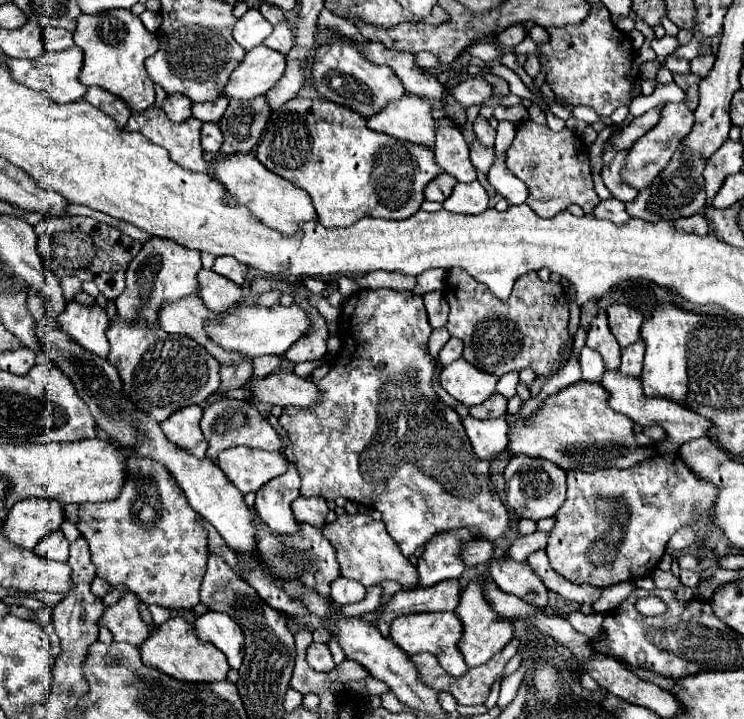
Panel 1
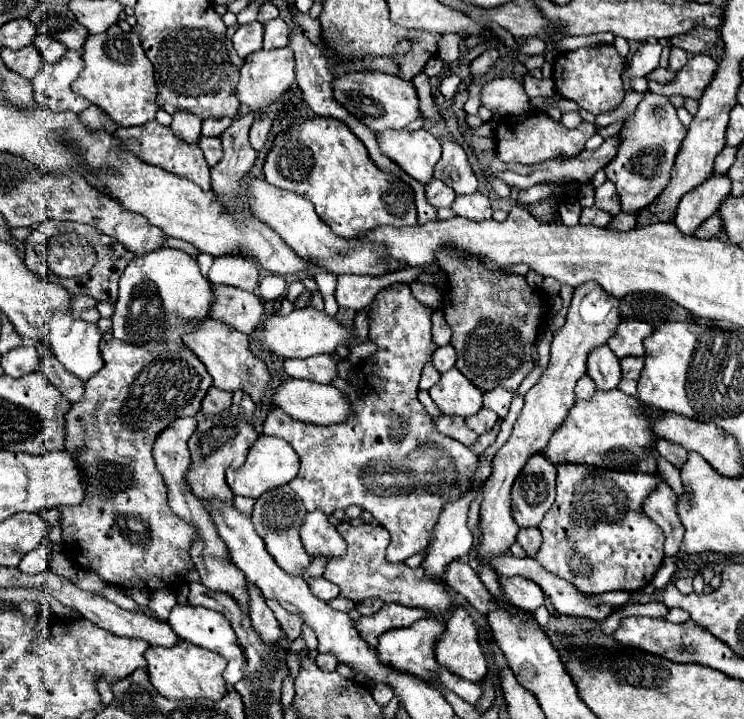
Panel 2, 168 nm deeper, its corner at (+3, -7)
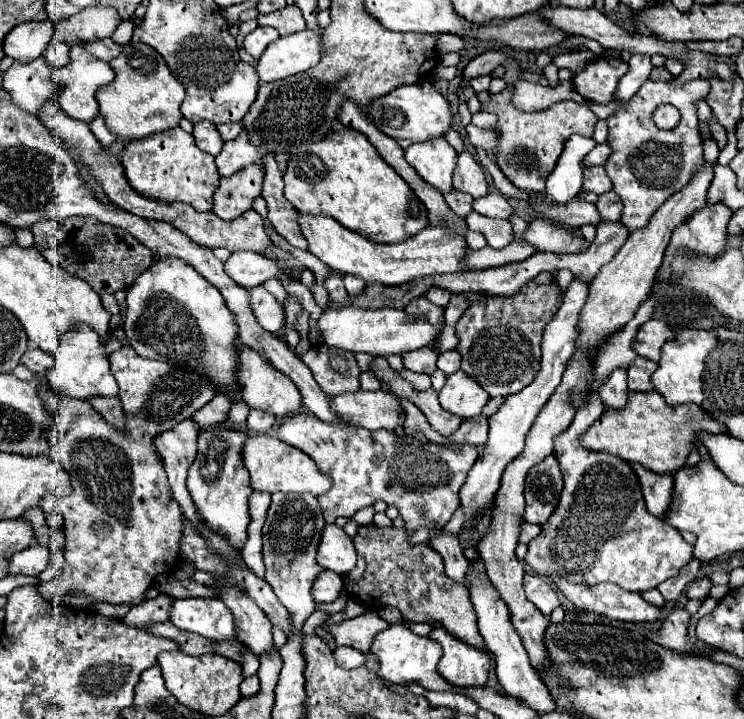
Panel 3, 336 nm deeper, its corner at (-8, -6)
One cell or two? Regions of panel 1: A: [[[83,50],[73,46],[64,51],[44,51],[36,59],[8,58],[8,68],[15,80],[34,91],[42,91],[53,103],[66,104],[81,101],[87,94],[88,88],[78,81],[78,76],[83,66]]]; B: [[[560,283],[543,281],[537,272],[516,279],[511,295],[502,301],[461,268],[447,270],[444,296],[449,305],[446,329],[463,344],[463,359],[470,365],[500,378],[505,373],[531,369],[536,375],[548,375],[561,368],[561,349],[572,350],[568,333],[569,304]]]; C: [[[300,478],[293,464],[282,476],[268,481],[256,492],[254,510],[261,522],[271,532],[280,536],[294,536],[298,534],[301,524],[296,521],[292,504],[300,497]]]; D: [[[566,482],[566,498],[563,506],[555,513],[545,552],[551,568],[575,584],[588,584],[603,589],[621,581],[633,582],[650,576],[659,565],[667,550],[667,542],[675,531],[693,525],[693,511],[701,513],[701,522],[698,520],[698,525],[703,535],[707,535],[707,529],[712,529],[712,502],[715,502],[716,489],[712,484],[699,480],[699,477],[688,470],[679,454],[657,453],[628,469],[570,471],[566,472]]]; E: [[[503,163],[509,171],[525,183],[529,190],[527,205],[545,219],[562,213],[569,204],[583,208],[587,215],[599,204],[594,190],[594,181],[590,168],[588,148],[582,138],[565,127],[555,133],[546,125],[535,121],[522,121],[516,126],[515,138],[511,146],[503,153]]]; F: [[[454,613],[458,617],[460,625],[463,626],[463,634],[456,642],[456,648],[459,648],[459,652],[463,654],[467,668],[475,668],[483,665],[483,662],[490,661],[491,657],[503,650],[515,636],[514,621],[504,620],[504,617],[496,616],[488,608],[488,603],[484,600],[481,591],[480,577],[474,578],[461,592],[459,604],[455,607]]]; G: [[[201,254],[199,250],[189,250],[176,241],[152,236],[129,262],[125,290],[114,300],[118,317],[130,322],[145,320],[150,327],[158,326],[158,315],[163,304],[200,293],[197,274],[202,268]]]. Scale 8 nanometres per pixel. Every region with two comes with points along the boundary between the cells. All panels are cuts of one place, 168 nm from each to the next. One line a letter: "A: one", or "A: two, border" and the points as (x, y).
A: one
B: one
C: one
D: one
E: one
F: one
G: one

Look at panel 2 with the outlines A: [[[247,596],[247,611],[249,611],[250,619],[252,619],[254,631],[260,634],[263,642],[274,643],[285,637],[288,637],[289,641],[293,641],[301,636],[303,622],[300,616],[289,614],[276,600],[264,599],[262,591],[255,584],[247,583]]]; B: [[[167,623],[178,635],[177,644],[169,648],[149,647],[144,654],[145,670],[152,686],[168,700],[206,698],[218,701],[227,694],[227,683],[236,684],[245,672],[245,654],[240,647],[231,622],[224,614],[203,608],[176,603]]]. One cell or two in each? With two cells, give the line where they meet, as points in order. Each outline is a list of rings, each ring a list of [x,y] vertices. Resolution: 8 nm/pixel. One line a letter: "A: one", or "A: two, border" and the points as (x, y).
A: two, border (265, 599), (265, 604), (285, 636)
B: two, border (179, 639), (187, 639), (196, 645), (221, 655), (226, 661), (222, 675), (227, 682)

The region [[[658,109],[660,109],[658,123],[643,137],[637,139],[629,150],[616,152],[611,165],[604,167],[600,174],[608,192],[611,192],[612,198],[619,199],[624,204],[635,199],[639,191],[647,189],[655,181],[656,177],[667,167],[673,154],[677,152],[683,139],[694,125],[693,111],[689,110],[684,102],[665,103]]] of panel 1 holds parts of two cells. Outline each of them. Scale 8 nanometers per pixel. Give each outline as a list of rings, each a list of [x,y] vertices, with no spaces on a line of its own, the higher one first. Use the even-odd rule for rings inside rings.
[[[684,102],[665,103],[665,105],[659,106],[658,109],[660,109],[658,123],[631,145],[621,169],[621,179],[626,185],[638,192],[647,189],[667,167],[667,164],[673,158],[673,154],[677,152],[683,139],[694,125],[693,111],[689,110]]]
[[[628,150],[623,152],[616,152],[615,158],[611,165],[604,167],[601,176],[602,181],[607,187],[608,192],[611,192],[612,198],[619,199],[622,203],[628,203],[637,197],[638,191],[626,185],[621,179],[621,169],[624,165],[624,161]]]

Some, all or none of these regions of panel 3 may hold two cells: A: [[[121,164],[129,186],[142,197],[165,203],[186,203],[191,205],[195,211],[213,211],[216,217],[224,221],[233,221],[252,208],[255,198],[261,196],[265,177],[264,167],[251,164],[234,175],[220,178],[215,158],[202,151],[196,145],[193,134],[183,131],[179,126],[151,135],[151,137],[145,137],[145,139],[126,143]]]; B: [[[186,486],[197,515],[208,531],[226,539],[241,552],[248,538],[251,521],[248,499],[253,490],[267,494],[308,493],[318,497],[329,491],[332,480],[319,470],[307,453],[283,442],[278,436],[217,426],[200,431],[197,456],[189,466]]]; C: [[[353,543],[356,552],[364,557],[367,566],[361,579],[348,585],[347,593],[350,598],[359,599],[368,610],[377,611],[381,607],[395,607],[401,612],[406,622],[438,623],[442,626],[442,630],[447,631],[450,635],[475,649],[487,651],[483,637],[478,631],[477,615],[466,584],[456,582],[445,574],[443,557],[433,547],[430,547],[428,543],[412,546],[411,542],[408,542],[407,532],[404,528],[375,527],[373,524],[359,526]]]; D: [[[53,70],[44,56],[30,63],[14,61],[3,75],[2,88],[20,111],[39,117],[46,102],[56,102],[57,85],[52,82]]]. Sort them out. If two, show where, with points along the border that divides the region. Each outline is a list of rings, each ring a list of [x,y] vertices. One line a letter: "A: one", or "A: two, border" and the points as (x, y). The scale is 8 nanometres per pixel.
A: two, border (220, 178), (219, 184), (212, 194), (212, 210)
B: two, border (249, 433), (242, 444), (241, 457), (244, 469), (249, 475), (252, 490)
C: one
D: one

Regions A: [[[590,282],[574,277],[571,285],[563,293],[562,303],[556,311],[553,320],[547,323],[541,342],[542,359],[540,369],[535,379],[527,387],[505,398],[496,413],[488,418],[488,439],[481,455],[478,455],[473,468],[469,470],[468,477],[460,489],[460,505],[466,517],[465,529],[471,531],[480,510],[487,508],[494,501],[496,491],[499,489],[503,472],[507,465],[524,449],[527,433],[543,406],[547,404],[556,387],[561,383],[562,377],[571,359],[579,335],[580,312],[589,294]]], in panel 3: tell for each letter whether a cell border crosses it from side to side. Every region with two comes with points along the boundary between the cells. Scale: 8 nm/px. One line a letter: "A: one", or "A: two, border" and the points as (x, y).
A: one

